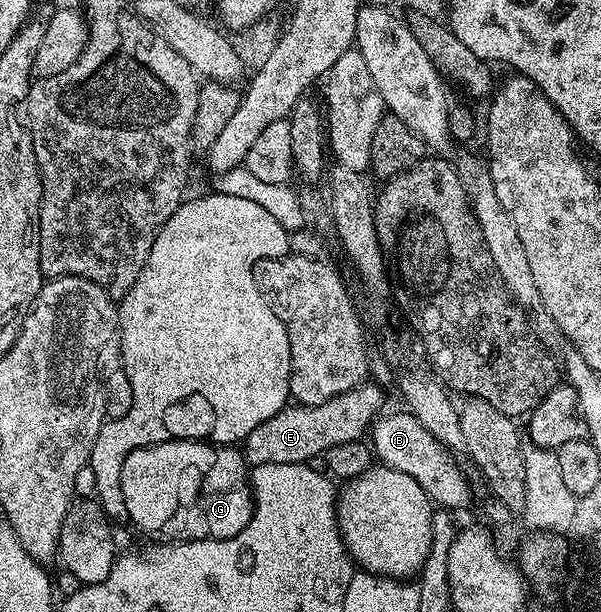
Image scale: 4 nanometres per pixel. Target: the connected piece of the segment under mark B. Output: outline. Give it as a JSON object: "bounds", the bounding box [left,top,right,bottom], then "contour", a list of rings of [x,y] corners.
{"bounds":[369,409,471,509],"contour":[[[403,409],[396,415],[380,414],[369,428],[369,443],[374,458],[382,466],[409,473],[409,477],[413,477],[413,481],[417,481],[417,485],[421,485],[440,508],[456,509],[470,501],[471,487],[462,469],[455,464],[456,456],[445,444],[437,441],[415,415]]]}

